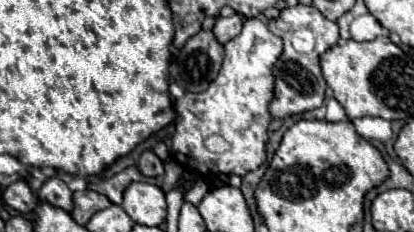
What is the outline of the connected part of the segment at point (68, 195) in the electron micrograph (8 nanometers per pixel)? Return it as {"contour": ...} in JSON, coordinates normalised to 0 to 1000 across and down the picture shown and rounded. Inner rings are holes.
{"contour":[[[145,767],[111,776],[111,793],[92,828],[92,853],[126,879],[126,888],[135,888],[135,897],[159,905],[159,914],[174,905],[174,828],[159,802],[159,784],[150,784]]]}

